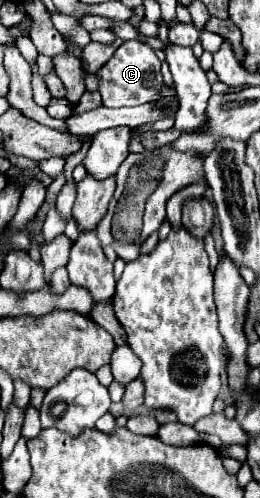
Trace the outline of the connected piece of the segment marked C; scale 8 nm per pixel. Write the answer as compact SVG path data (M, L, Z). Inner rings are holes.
M123 42L117 52L109 58L109 62L97 72L101 86L99 92L103 96L103 106L107 108L121 108L121 106L139 106L139 104L147 104L151 100L157 100L159 88L163 84L163 76L161 76L161 60L155 56L155 52L137 42Z

